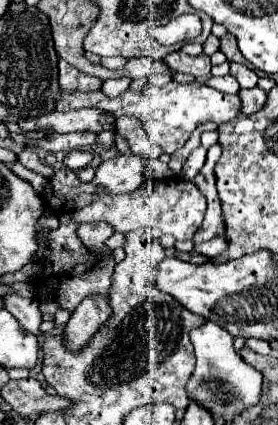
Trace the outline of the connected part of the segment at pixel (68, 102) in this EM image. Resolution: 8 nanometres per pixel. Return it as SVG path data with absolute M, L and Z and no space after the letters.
M174 80L162 88L148 84L140 92L132 92L128 88L118 98L110 98L102 90L94 90L94 92L60 90L60 100L56 102L56 110L66 112L66 110L76 110L76 108L98 108L102 112L110 112L114 118L134 116L140 120L140 126L148 132L148 138L152 142L156 142L164 154L174 154L188 140L188 136L192 134L192 130L198 124L204 124L210 120L216 124L234 120L240 110L240 98L238 98L238 94L230 96L230 94L218 92L210 86L204 86L200 82L178 84Z

